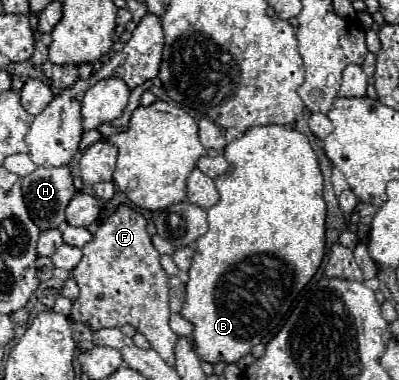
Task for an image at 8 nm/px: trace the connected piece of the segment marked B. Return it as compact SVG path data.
M254 126L242 138L224 148L230 168L214 180L220 200L208 208L208 232L196 240L196 254L186 284L182 318L194 326L194 352L208 364L236 364L252 352L252 346L284 322L292 300L310 282L324 258L324 218L322 174L308 138L288 126Z

